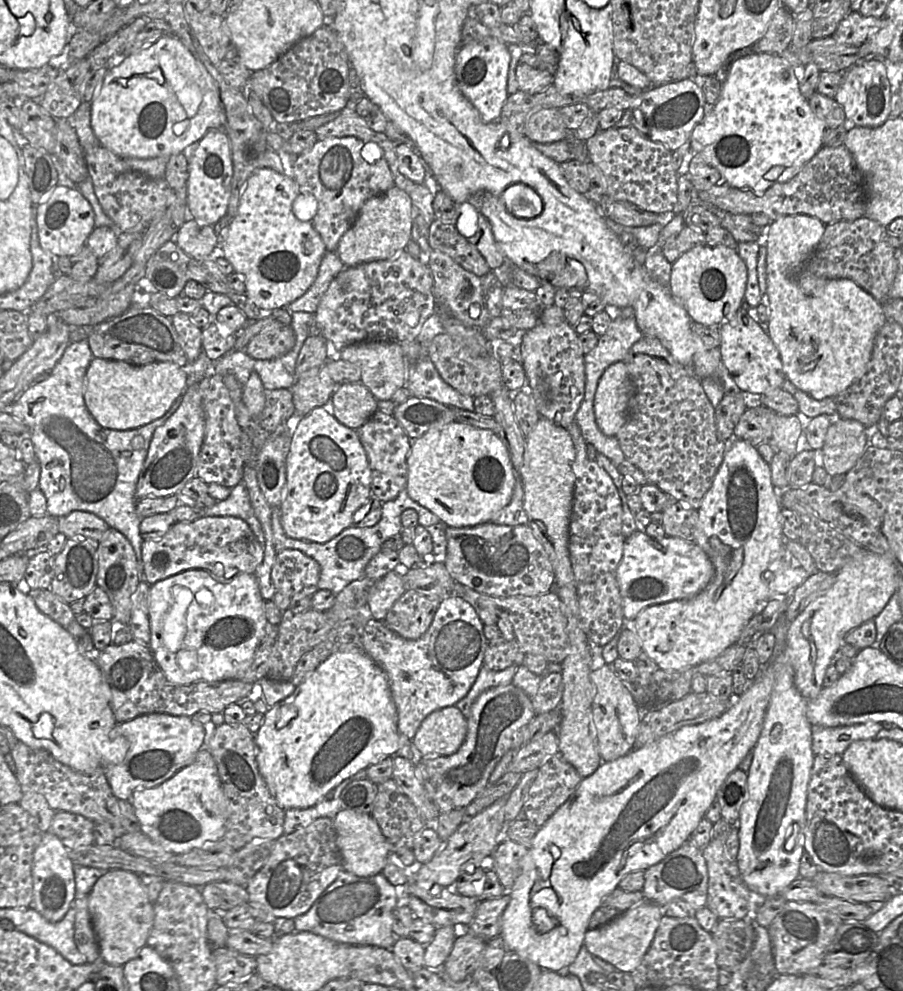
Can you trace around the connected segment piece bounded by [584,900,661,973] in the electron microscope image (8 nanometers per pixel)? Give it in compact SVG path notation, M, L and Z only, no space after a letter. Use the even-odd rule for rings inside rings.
M643 900L607 924L596 929L588 929L585 933L584 944L592 955L609 962L621 972L632 973L649 949L660 920L660 906L651 901Z

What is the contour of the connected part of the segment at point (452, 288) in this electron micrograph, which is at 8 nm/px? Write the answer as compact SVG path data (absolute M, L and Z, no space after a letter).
M437 250L430 251L428 267L433 276L435 313L437 306L447 306L463 324L480 329L499 316L504 287L492 271L483 276L477 276L465 270L447 254Z

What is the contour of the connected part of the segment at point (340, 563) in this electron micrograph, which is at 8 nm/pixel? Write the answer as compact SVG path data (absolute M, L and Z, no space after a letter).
M403 489L394 500L382 503L381 518L375 525L371 527L348 527L331 540L325 543L316 543L288 537L282 528L279 507L271 507L274 548L276 553L284 549L297 549L317 561L320 566L318 588L329 590L336 595L350 582L363 578L366 565L381 550L382 543L389 537L400 534L403 528L401 513L406 509L413 509L417 512L420 526L428 527L441 521L438 516L413 501L406 489Z

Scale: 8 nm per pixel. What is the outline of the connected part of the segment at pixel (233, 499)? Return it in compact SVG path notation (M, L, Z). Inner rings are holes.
M243 482L231 488L231 493L227 499L217 501L212 507L203 509L203 516L241 518L248 524L257 541L264 547L263 530L259 520L255 516L248 490Z

